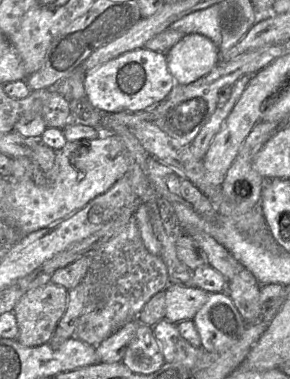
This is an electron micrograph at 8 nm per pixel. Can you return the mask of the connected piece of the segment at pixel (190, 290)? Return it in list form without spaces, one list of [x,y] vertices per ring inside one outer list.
[[[169,284],[164,294],[166,304],[164,319],[175,324],[184,320],[193,320],[210,295],[196,287],[174,284]]]

